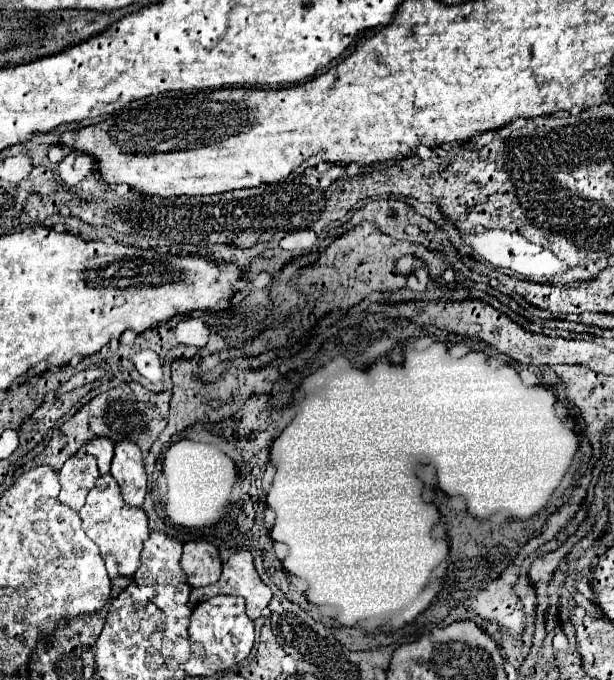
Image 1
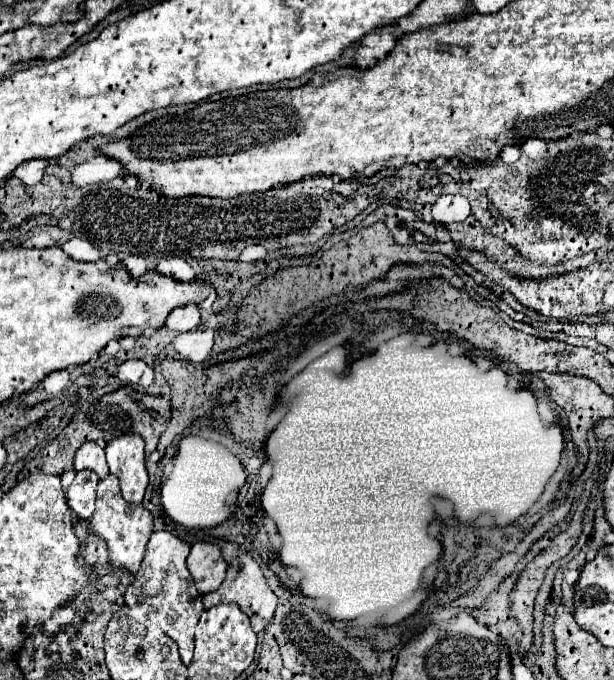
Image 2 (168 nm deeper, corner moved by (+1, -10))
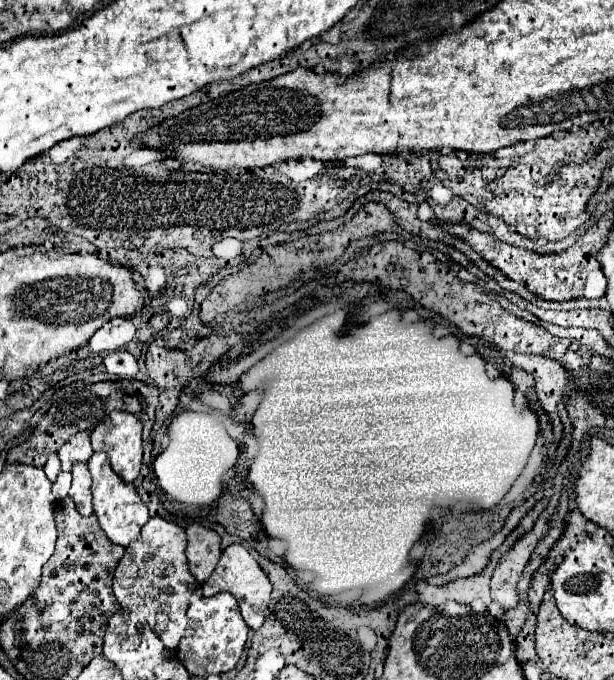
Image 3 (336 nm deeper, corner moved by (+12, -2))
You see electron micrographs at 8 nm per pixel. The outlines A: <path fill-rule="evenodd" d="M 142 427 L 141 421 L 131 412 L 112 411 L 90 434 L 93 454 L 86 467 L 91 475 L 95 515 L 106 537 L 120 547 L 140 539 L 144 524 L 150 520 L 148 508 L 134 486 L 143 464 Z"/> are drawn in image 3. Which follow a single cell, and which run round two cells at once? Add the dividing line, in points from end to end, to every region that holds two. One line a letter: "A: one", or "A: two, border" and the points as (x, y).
A: two, border (93, 451), (102, 450), (108, 456), (109, 463), (115, 473), (126, 482), (133, 483)

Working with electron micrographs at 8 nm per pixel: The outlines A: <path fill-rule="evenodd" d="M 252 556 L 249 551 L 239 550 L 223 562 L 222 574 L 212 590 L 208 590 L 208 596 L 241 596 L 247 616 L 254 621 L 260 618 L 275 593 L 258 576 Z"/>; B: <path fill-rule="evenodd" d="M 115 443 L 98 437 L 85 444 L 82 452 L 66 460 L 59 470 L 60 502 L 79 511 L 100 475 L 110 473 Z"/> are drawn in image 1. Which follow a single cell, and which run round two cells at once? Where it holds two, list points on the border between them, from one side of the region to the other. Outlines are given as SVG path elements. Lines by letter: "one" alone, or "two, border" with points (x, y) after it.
A: one
B: two, border (83, 451), (87, 452), (96, 461), (97, 469), (101, 474)

